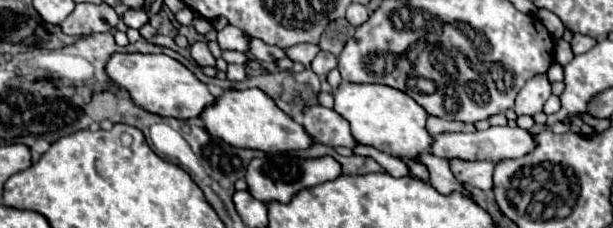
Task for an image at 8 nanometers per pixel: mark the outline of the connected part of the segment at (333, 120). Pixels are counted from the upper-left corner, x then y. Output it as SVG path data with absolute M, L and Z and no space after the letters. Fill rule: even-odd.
M312 105L304 109L304 129L308 131L308 135L316 141L316 143L324 143L324 145L344 145L344 147L354 147L356 141L350 135L350 127L348 121L338 115L332 109L326 109L322 105Z

